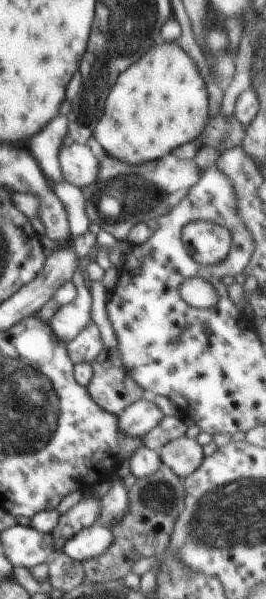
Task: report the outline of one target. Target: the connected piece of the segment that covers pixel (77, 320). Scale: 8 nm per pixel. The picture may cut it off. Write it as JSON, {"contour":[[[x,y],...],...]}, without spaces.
{"contour":[[[78,268],[71,278],[74,286],[76,286],[76,298],[74,298],[74,301],[62,306],[49,320],[54,336],[58,340],[66,342],[66,344],[76,338],[92,320],[92,316],[90,316],[92,296],[90,296],[82,275],[83,271]]]}

